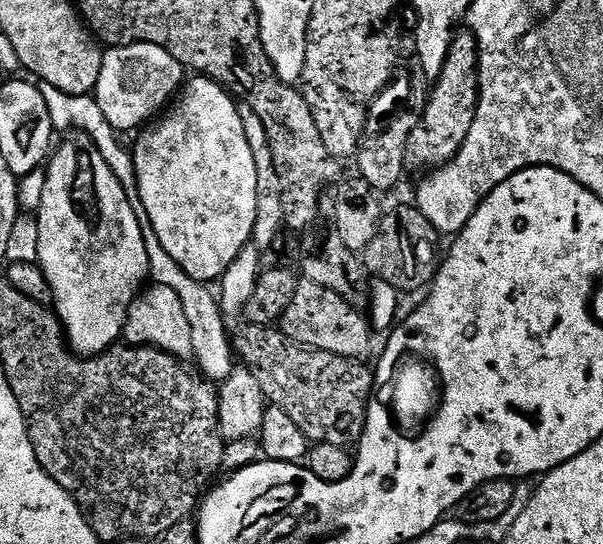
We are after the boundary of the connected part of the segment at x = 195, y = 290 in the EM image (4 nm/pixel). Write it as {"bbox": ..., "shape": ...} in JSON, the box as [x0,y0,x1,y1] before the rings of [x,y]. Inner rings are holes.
{"bbox":[72,95,236,383],"shape":[[[87,95],[75,98],[72,105],[77,110],[74,119],[79,130],[86,132],[92,139],[92,143],[104,155],[104,163],[112,167],[116,179],[120,179],[120,187],[124,187],[124,195],[128,195],[128,203],[132,203],[132,211],[136,211],[136,223],[140,223],[140,231],[144,235],[144,247],[148,247],[148,263],[150,264],[150,277],[155,285],[167,285],[180,295],[180,303],[184,303],[184,316],[188,319],[188,327],[192,329],[192,347],[194,348],[193,360],[198,361],[197,372],[211,383],[221,383],[232,375],[236,367],[236,354],[232,344],[231,334],[226,333],[227,318],[224,316],[222,307],[217,296],[209,293],[207,286],[201,281],[192,279],[182,270],[180,263],[164,251],[164,243],[160,243],[156,231],[152,231],[152,219],[148,219],[148,210],[144,208],[144,203],[140,203],[140,187],[136,183],[136,171],[134,170],[134,155],[129,148],[126,149],[118,142],[120,133],[110,126],[99,103],[93,96]]]}

